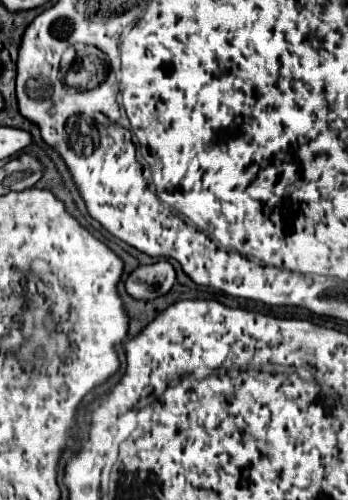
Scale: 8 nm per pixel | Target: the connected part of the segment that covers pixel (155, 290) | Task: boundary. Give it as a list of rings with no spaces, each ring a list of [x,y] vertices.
[[[169,261],[139,265],[129,273],[125,291],[137,301],[151,301],[165,295],[175,283],[175,269]]]

